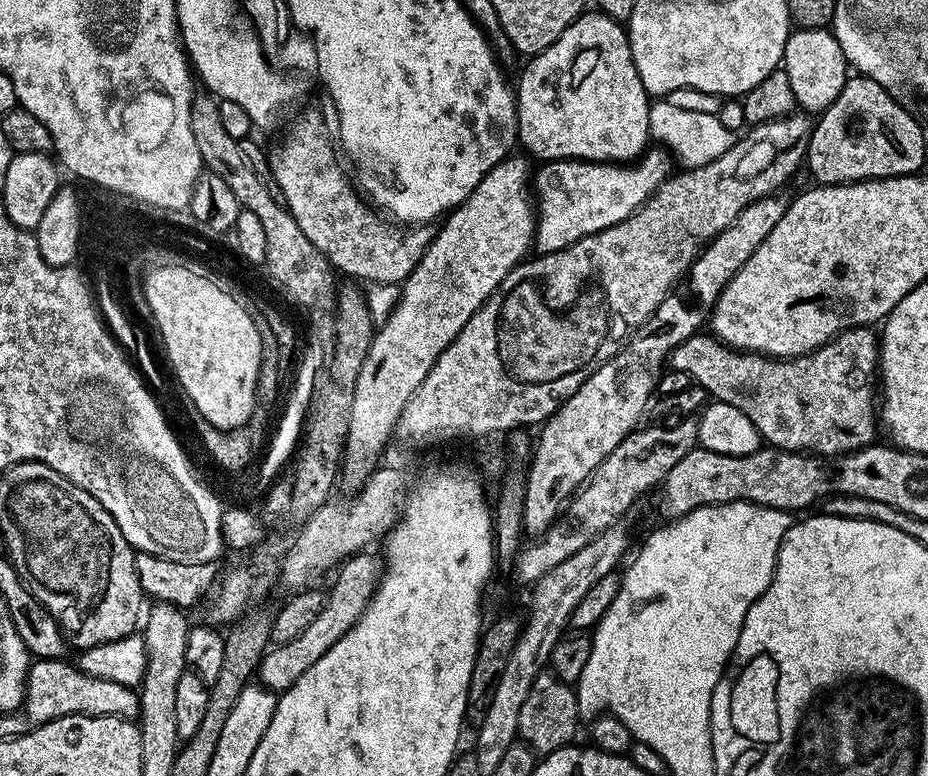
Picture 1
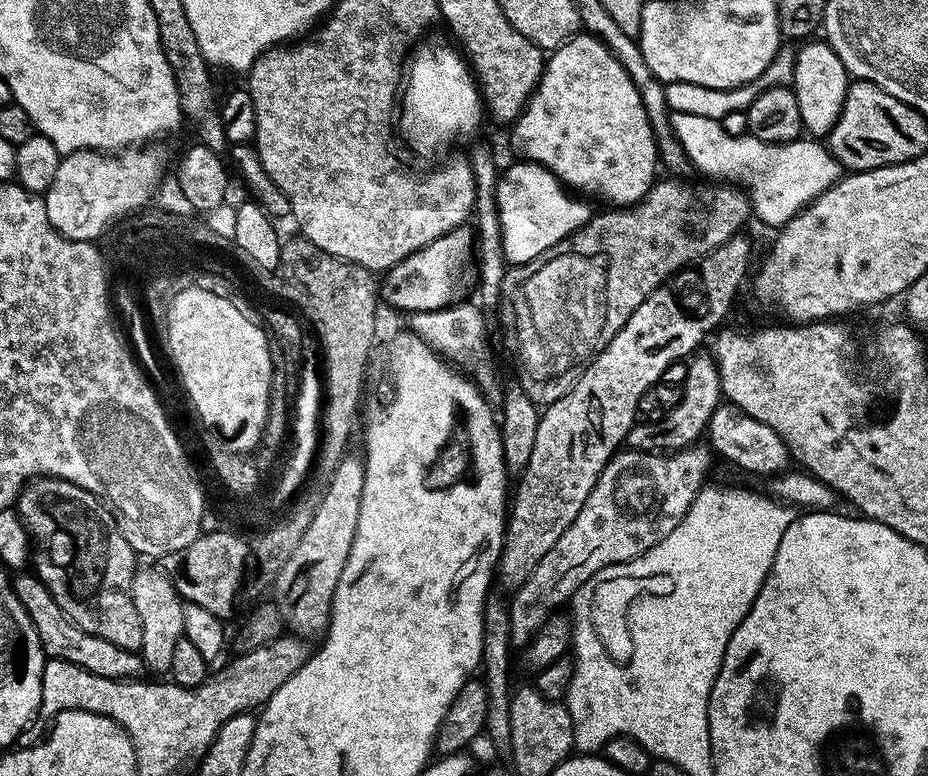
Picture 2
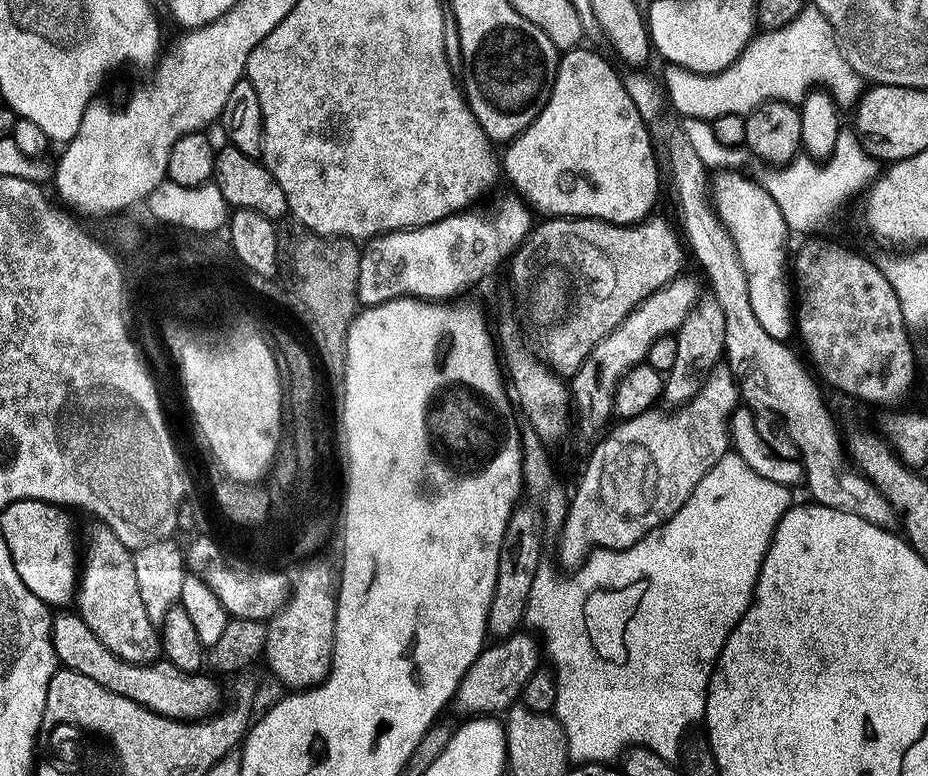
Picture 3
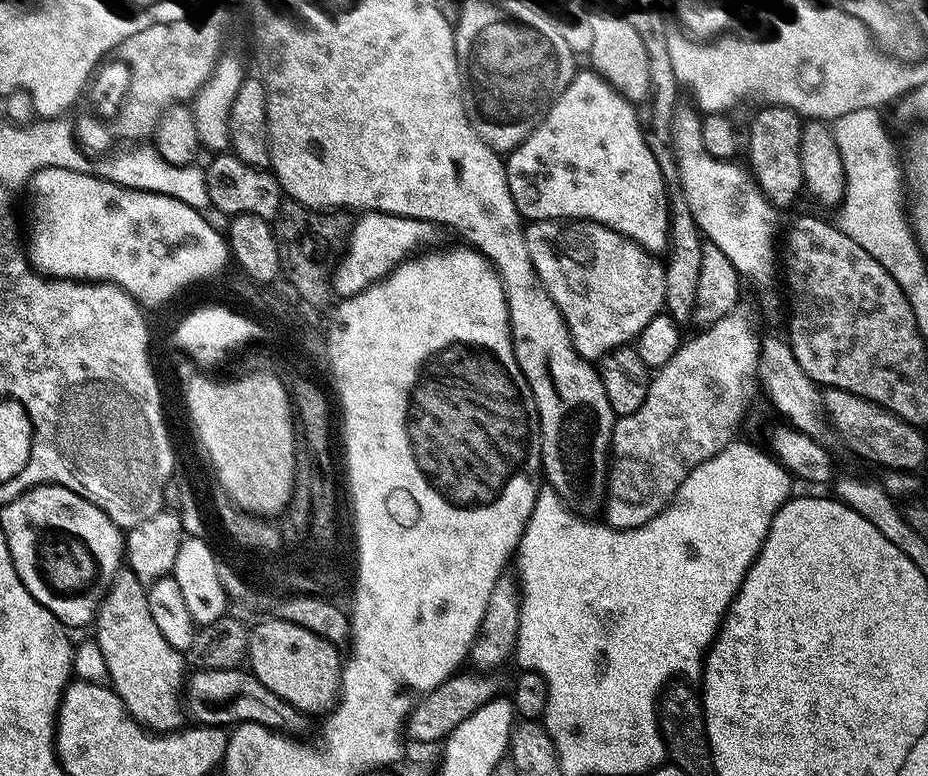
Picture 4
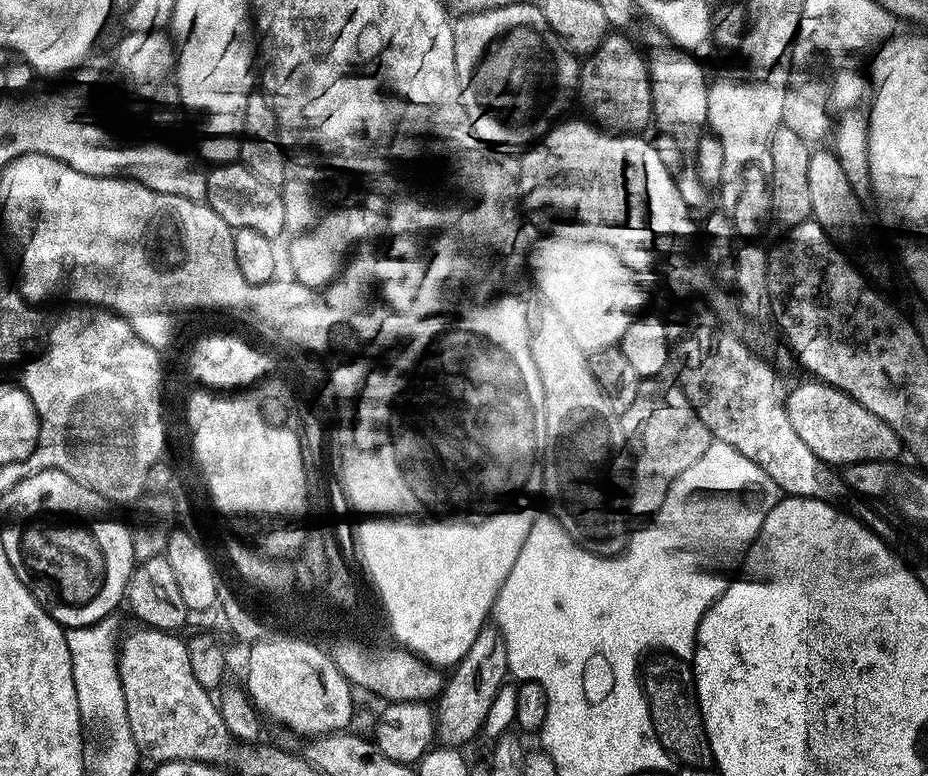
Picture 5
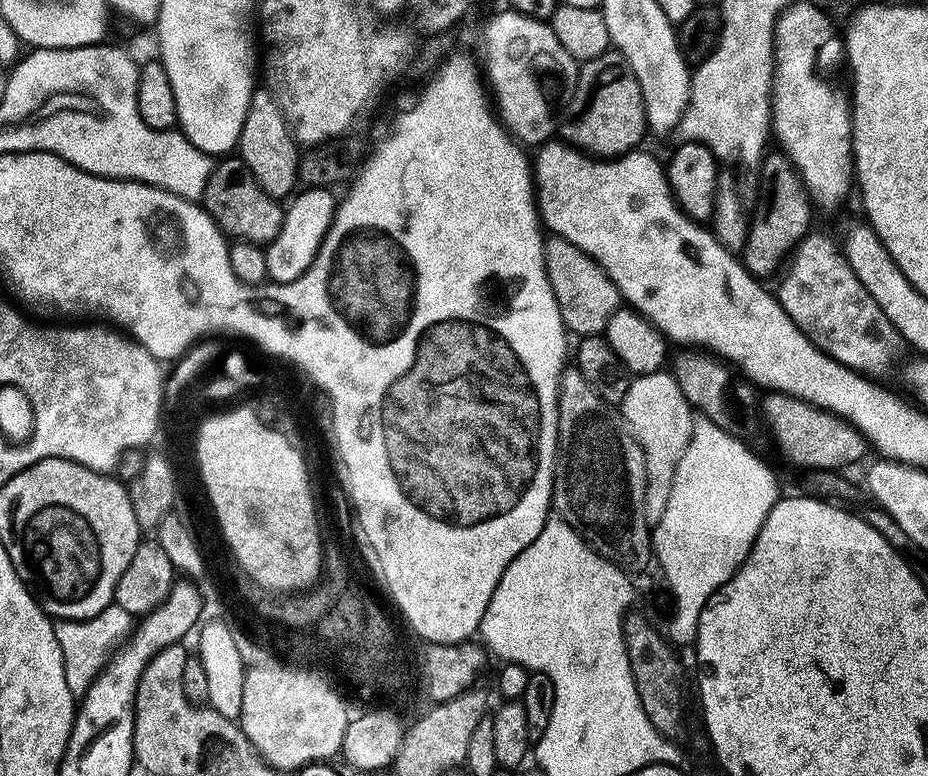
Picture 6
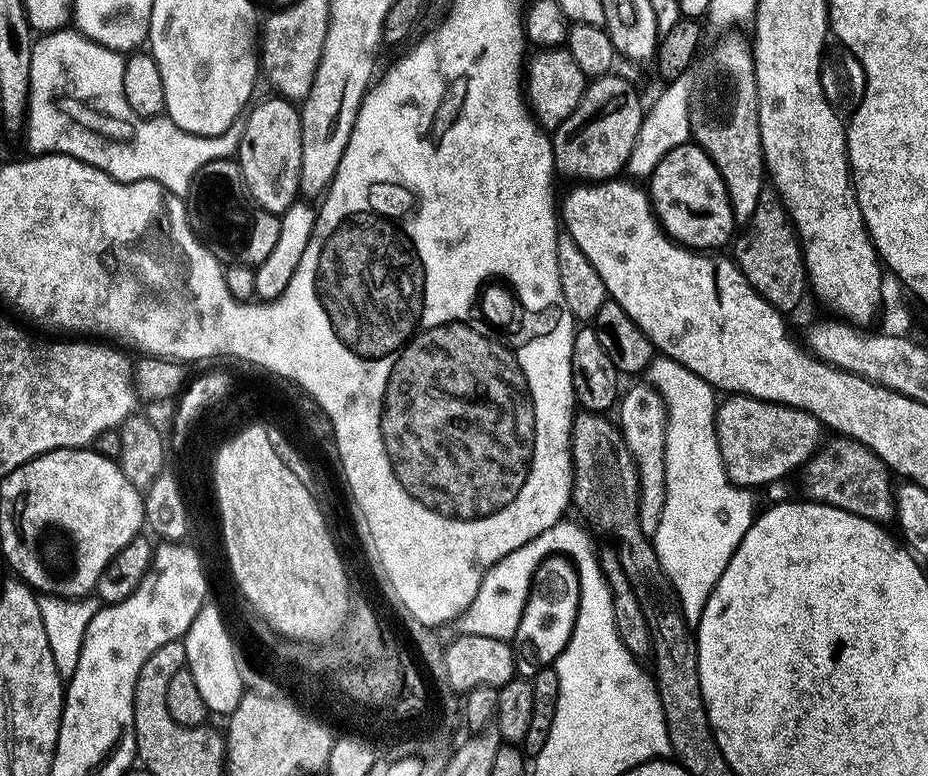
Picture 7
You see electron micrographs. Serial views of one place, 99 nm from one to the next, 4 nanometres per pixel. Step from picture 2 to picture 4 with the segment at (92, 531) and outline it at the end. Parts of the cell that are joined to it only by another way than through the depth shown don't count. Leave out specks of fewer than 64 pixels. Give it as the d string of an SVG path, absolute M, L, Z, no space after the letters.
M132 571L116 573L96 613L95 628L94 639L105 659L107 679L130 715L156 734L183 729L186 724L186 704L182 699L186 688L186 656L162 638L162 630L158 630L148 613L146 584Z

